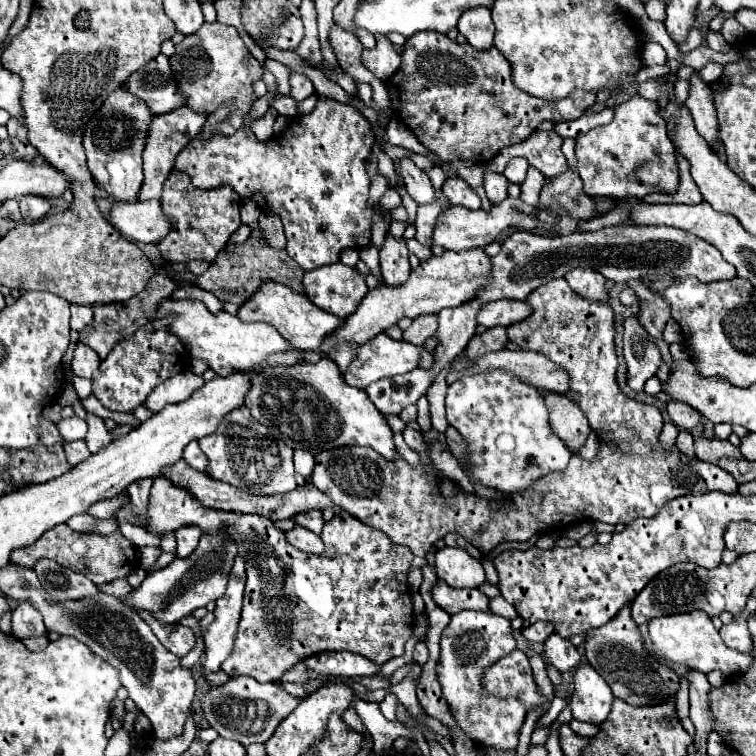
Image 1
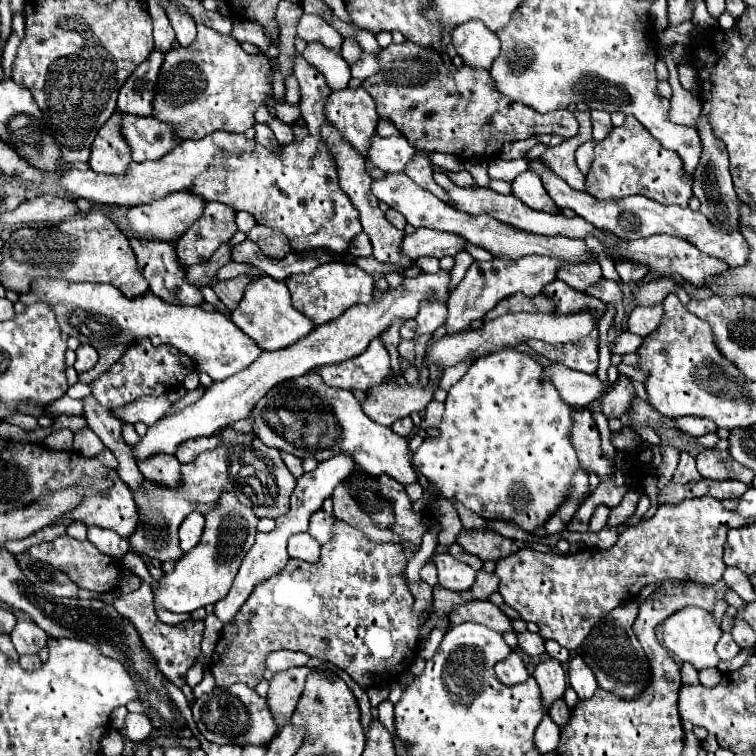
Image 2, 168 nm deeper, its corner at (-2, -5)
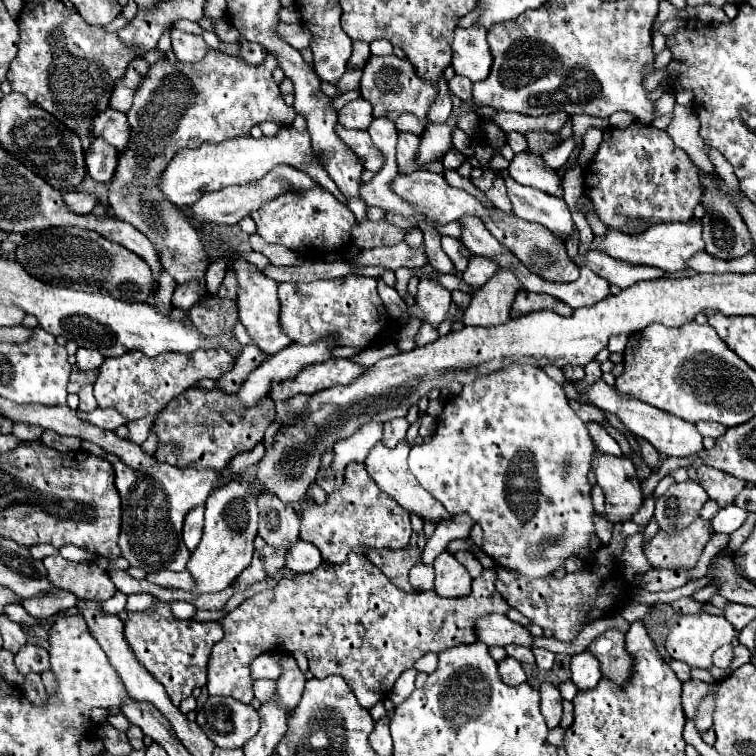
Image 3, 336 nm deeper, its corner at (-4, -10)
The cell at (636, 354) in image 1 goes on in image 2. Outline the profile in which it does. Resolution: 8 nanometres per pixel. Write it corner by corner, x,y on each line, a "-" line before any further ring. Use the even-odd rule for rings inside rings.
619,375
615,387
603,395
601,399
601,409
605,413
605,417
619,417
621,413
625,413
625,409
631,405
631,401
635,399
635,387
633,387
633,381
631,377
627,375

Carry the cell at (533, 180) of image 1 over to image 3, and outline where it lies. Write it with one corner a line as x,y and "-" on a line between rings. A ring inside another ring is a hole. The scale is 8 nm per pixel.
509,176
505,178
505,188
507,196
511,198
515,216
547,226
557,238
567,240
575,232
571,212
563,198
545,194
531,186
523,186

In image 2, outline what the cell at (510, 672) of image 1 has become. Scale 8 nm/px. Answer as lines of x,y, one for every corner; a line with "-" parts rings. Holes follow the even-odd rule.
515,651
507,659
503,659
495,665
495,675
503,685
519,685
529,679
525,663
521,661
521,657

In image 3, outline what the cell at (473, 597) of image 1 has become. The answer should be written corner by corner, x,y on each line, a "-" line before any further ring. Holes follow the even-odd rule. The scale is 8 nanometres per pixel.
487,614
485,618
479,618
477,636
487,646
507,646
507,644
517,644
527,648
533,646
533,636
525,626
515,624
507,616
499,614

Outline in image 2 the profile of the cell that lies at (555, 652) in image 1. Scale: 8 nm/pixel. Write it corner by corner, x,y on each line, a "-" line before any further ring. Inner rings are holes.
549,657
543,663
537,665
533,677
537,679
539,687
541,687
541,697
543,703
549,707
555,699
561,699
567,687
567,675
565,669
561,665
561,661

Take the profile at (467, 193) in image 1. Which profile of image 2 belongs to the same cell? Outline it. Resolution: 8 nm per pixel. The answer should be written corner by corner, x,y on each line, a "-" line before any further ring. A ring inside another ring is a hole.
419,153
419,157
415,157
415,159
411,159
411,161
407,163
407,175
409,175
419,187
423,187
425,191
429,191
429,193
433,193
435,197
439,197
441,201
453,205
449,193
447,193
441,185
435,183
433,171
431,171
431,161
423,159
423,153

